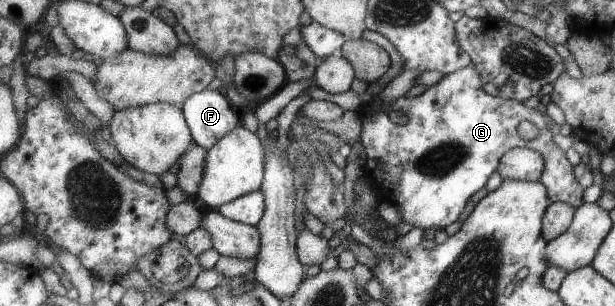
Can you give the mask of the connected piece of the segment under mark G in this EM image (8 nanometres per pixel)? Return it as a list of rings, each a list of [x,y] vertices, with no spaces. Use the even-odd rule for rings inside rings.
[[[474,64],[445,75],[438,84],[428,87],[417,97],[400,97],[390,108],[404,113],[409,118],[408,122],[399,125],[392,120],[389,111],[384,110],[379,114],[376,112],[376,115],[362,123],[362,145],[367,154],[367,164],[370,164],[370,169],[380,178],[378,182],[382,182],[382,186],[390,186],[390,192],[396,194],[394,200],[398,204],[395,205],[400,209],[403,221],[412,224],[413,227],[446,230],[452,222],[456,222],[462,216],[468,200],[480,188],[486,186],[488,178],[498,171],[498,164],[503,156],[514,147],[528,147],[544,155],[545,169],[539,181],[544,183],[553,202],[568,203],[575,209],[585,203],[585,188],[580,184],[578,177],[574,176],[575,166],[568,160],[566,151],[554,142],[554,134],[548,126],[551,121],[549,115],[526,108],[522,101],[491,95],[485,90],[483,78]],[[522,120],[529,120],[539,128],[540,133],[535,139],[527,141],[518,134],[518,126]]]

